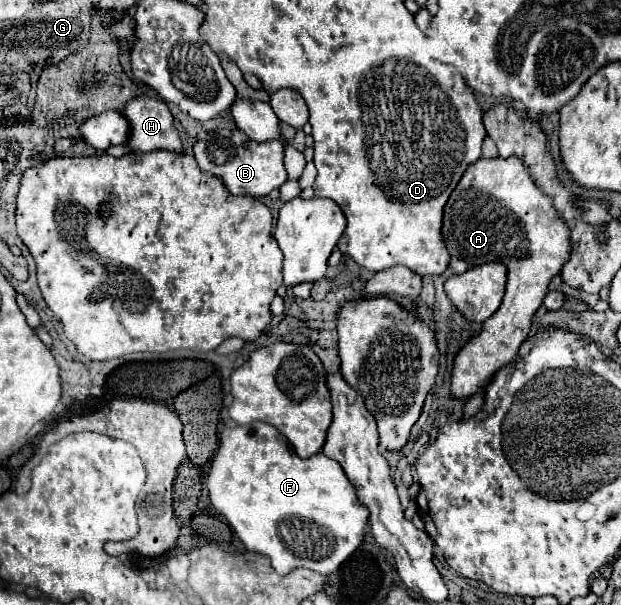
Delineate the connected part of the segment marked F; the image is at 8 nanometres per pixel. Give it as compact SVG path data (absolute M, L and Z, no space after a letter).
M256 421L250 425L224 427L220 431L218 449L210 461L206 487L214 509L226 517L246 549L268 555L278 573L304 567L330 575L338 571L342 561L362 545L368 509L358 501L354 485L348 481L338 461L326 457L324 453L300 459L286 437L270 423Z

